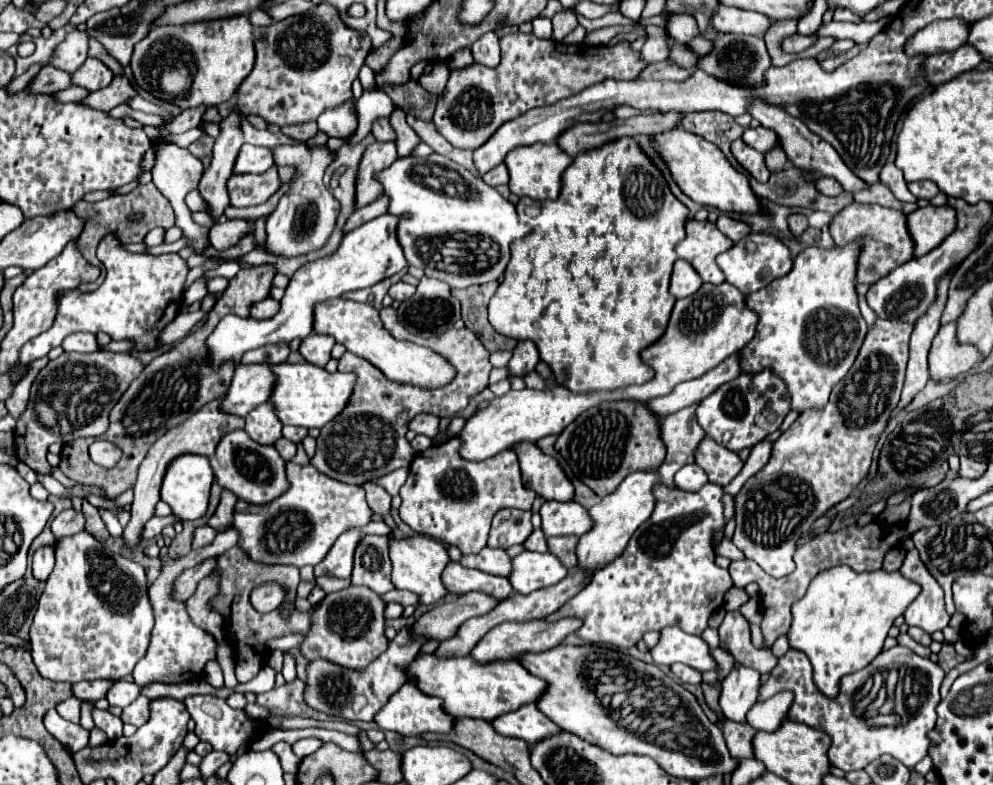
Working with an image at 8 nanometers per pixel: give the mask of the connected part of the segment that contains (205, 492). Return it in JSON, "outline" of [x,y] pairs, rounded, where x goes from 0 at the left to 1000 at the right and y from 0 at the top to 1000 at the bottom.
{"outline":[[[192,577],[180,580],[170,590],[170,595],[166,600],[164,618],[162,618],[162,636],[174,648],[176,656],[184,659],[184,664],[200,661],[208,651],[212,618],[215,618],[215,600],[212,600],[208,582],[192,580]]]}

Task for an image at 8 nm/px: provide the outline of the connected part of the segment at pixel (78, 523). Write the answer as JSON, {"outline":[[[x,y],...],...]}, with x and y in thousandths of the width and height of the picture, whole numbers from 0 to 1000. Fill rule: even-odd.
{"outline":[[[63,648],[59,656],[55,656],[55,661],[51,664],[51,676],[57,687],[67,684],[67,682],[76,682],[80,676],[84,676],[86,671],[86,656],[84,651],[76,651],[72,648]]]}

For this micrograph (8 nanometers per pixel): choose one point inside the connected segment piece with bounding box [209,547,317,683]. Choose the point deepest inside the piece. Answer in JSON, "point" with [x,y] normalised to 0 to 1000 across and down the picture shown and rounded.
{"point":[251,804]}

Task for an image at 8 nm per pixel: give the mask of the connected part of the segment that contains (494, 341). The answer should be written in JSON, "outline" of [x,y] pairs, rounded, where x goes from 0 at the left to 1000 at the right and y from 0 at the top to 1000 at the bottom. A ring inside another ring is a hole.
{"outline":[[[494,358],[494,361],[486,361],[486,363],[476,363],[470,368],[454,371],[456,378],[460,378],[464,386],[464,406],[468,411],[468,417],[474,419],[494,450],[503,447],[503,445],[517,447],[521,439],[519,432],[503,427],[490,409],[490,386],[496,378],[501,366],[503,366],[503,358]]]}

